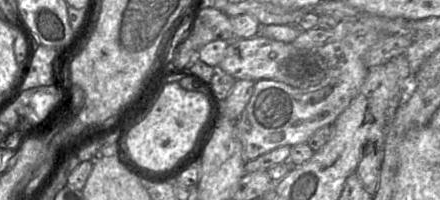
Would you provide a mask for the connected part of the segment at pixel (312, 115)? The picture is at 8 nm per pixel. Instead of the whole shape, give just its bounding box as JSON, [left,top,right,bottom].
[236,20,387,161]

